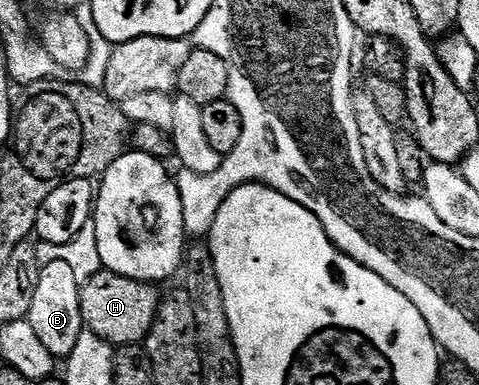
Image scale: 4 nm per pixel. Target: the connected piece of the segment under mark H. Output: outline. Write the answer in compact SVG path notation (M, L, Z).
M101 271L80 286L80 306L87 332L98 335L113 347L139 345L145 340L158 315L162 300L157 286L150 281L126 279L126 275Z

